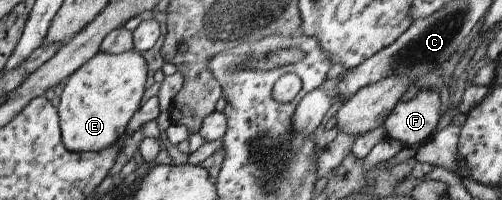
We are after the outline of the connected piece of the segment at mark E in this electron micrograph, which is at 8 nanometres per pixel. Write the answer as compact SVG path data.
M135 49L120 55L99 52L84 63L65 81L57 108L62 145L68 152L83 154L103 151L118 143L124 131L128 131L130 119L140 109L149 77L148 65Z

